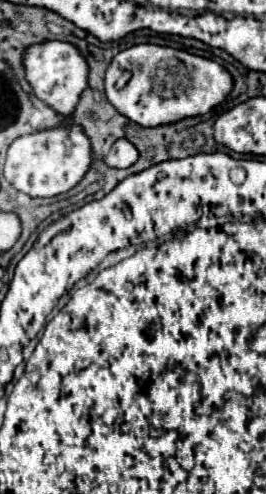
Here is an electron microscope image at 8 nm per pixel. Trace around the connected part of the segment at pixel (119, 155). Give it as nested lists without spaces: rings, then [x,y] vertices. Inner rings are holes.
[[[119,139],[119,141],[115,141],[115,145],[113,145],[111,151],[105,155],[103,161],[105,161],[105,165],[109,165],[109,167],[119,167],[119,169],[123,169],[123,167],[129,167],[131,163],[135,163],[137,157],[139,157],[137,149],[135,149],[129,141]]]

